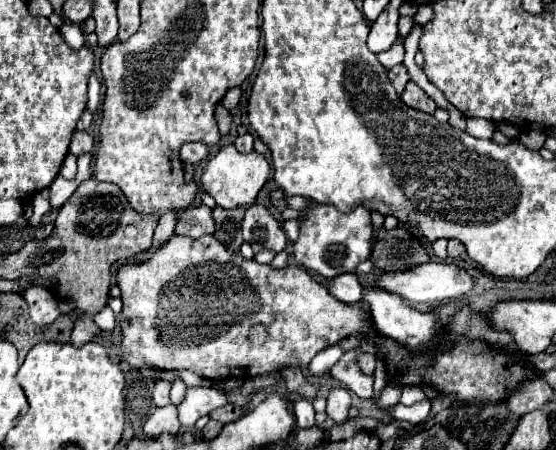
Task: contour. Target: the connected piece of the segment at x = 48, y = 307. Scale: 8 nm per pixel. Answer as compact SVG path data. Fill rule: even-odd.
M32 286L22 296L28 302L32 322L38 324L38 326L46 326L46 324L54 322L62 314L58 304L56 304L54 294L50 290L42 288L42 286Z

